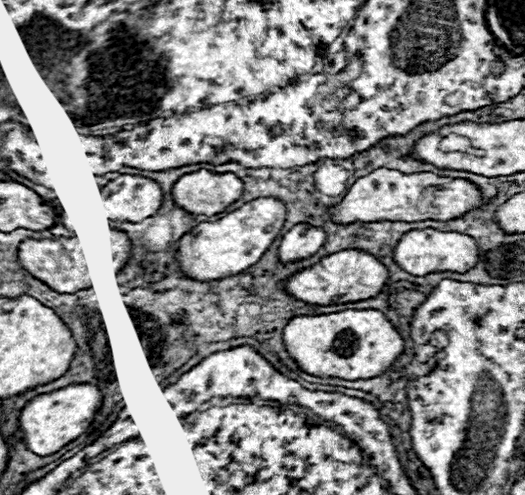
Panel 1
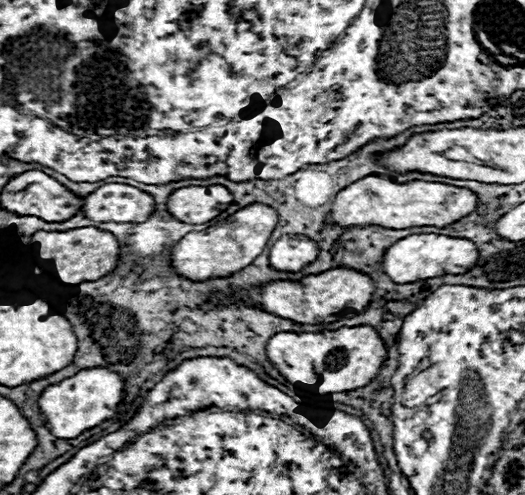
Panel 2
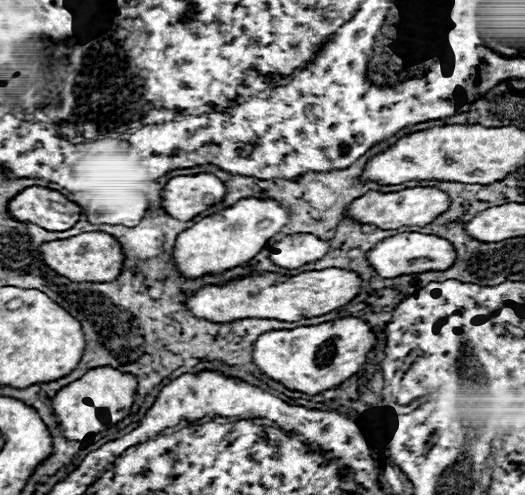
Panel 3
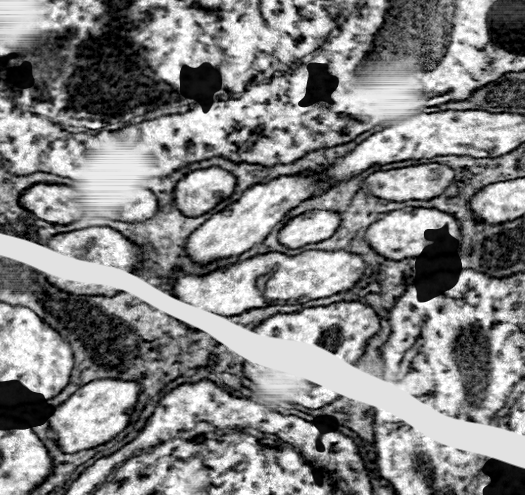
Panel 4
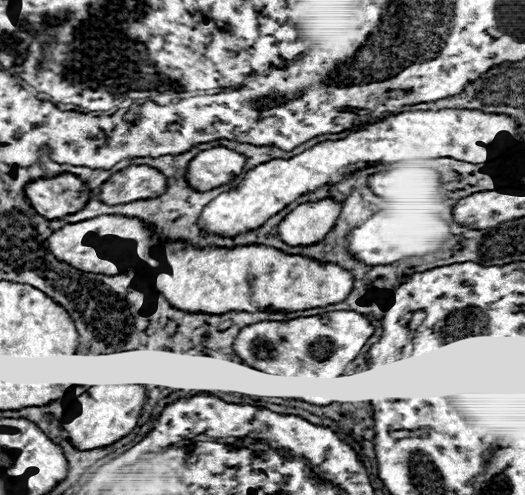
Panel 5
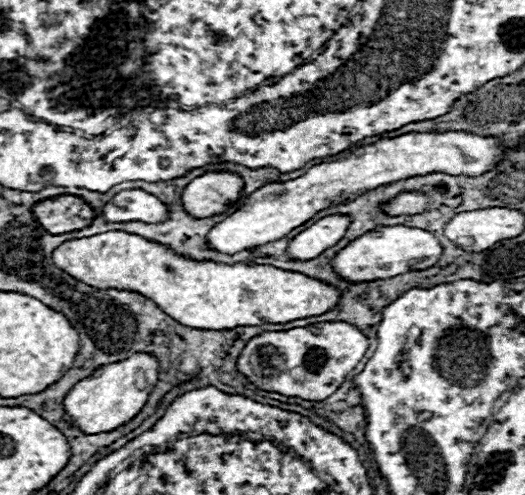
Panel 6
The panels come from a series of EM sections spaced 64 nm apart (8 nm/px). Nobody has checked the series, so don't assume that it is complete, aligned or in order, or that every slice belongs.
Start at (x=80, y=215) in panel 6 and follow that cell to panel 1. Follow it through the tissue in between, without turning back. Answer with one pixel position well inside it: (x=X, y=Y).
(x=7, y=206)

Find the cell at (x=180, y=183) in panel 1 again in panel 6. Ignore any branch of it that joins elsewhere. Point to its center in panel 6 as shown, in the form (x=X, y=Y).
(x=216, y=192)

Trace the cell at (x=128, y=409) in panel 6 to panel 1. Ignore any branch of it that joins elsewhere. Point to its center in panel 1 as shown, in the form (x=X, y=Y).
(x=53, y=421)

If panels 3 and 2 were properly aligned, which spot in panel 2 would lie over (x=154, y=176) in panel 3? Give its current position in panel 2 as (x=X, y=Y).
(x=166, y=182)

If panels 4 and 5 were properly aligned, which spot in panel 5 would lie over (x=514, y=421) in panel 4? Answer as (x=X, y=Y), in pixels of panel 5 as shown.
(x=509, y=459)

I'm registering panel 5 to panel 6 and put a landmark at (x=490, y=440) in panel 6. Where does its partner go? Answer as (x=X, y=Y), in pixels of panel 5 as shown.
(x=490, y=466)

